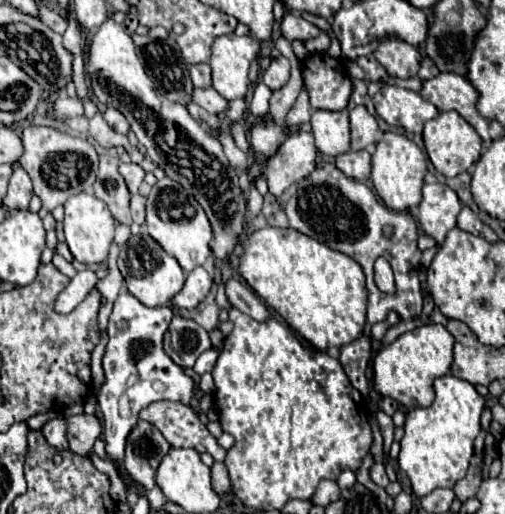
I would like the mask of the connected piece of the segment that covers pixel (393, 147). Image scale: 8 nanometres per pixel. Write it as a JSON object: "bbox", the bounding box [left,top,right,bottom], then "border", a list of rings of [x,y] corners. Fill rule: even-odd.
{"bbox":[372,132,426,212],"border":[[[384,132],[384,138],[376,144],[376,150],[372,154],[372,184],[382,202],[398,212],[418,206],[422,200],[424,174],[426,174],[424,152],[404,134]]]}

